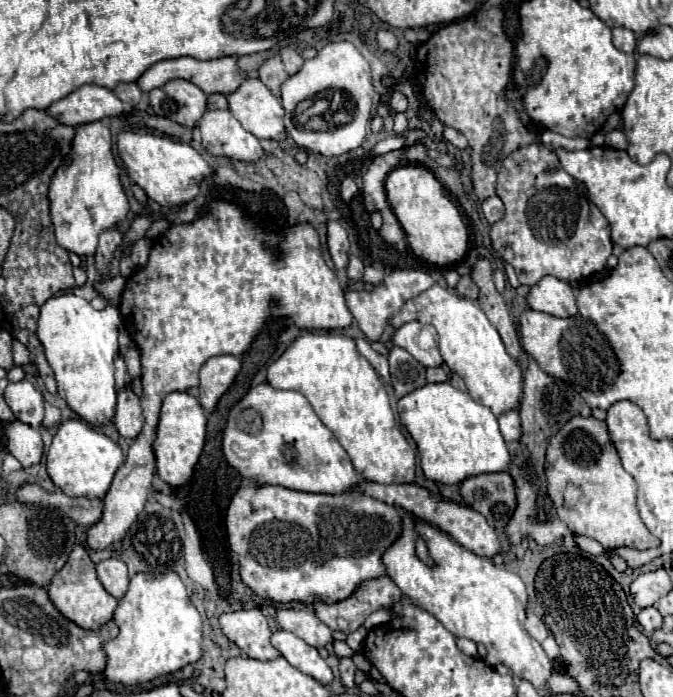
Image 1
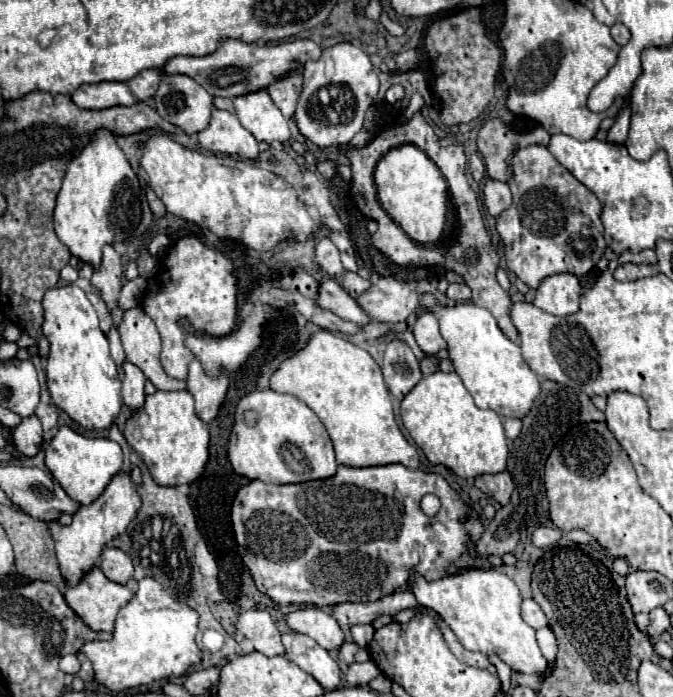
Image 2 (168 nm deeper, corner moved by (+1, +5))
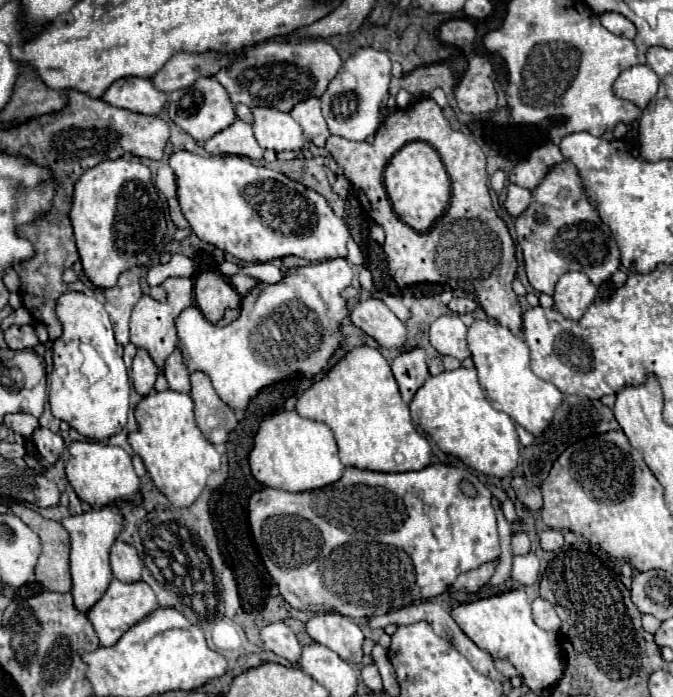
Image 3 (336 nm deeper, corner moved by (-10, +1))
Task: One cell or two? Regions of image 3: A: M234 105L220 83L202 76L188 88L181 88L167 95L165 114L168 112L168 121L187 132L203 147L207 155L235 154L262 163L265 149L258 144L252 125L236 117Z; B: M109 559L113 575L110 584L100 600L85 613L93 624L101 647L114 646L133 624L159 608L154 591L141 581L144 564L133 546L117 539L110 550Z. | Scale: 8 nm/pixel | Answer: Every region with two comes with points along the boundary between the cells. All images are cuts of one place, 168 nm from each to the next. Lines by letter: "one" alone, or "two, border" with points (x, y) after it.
A: two, border (237, 117), (219, 131), (201, 145)
B: two, border (113, 577), (122, 582), (140, 581)

